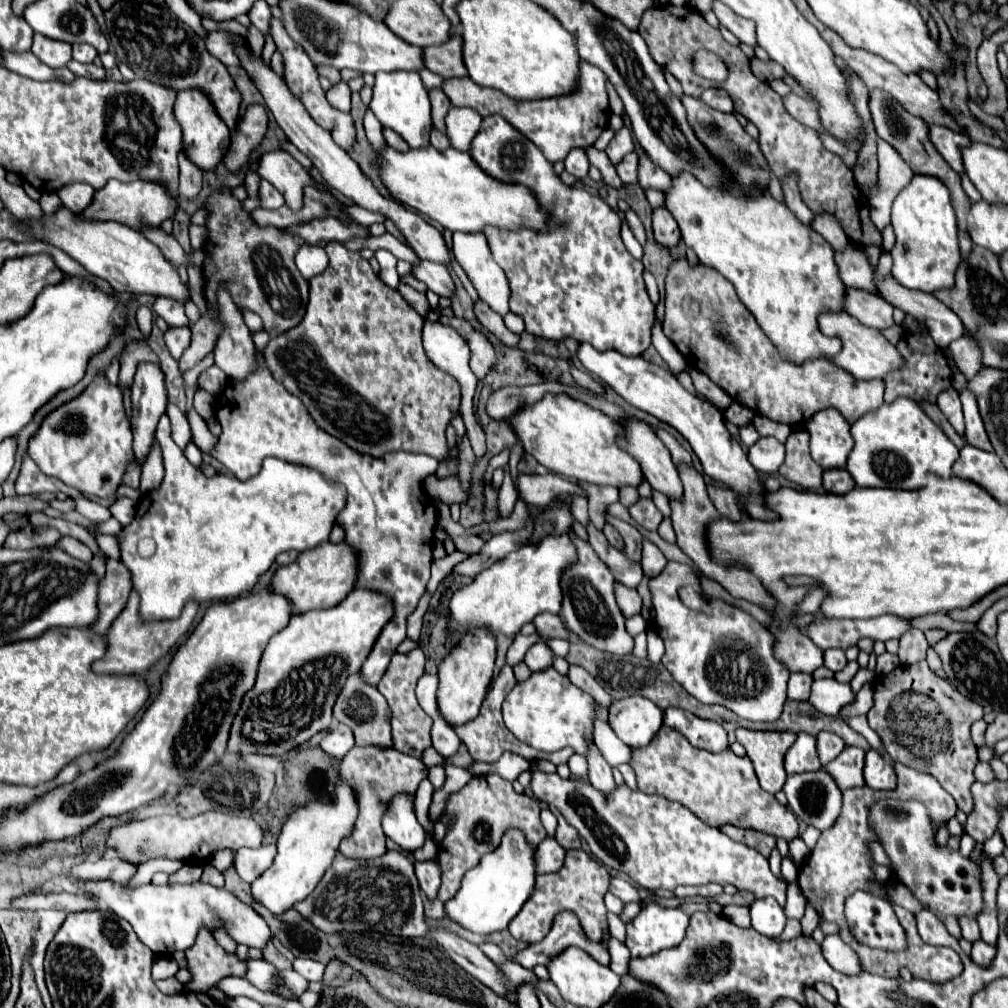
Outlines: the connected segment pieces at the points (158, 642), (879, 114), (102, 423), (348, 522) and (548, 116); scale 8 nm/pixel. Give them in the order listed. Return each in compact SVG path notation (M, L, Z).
M132 590L130 600L122 614L116 618L108 632L108 650L102 660L94 664L94 672L102 674L144 674L154 662L158 662L192 626L194 616L198 612L198 602L192 600L184 606L180 618L176 620L160 620L160 622L144 622L138 612L140 596L136 590Z
M870 90L870 114L872 114L872 122L874 122L874 128L876 128L876 134L878 138L886 140L900 156L902 160L914 170L914 174L926 174L926 176L936 176L940 180L946 182L950 194L952 194L952 204L954 204L954 210L956 210L956 216L958 216L958 226L962 230L966 230L966 216L968 216L968 210L970 210L970 202L960 186L960 176L944 162L944 158L938 154L938 150L934 148L934 144L930 142L928 138L928 124L916 116L912 116L910 112L906 112L894 98L892 94L884 92L884 90Z
M100 376L86 388L84 394L80 394L78 398L70 400L68 404L56 408L42 422L36 436L30 438L28 454L46 476L54 476L70 488L90 492L90 494L96 494L100 498L110 498L122 482L122 474L126 470L126 464L132 462L130 442L132 442L132 432L128 432L128 416L124 412L122 394L120 394L118 386L112 386L106 378Z
M260 354L258 362L260 366L256 374L244 382L230 380L226 390L218 396L216 416L222 424L222 436L210 456L232 470L238 480L256 476L262 468L262 460L274 456L292 464L316 468L324 478L346 486L348 502L338 514L338 524L346 532L346 542L354 546L360 556L356 588L386 592L396 606L396 618L382 630L372 654L368 654L362 666L362 680L370 686L378 686L396 646L406 638L406 616L416 608L430 580L432 534L438 522L438 512L436 504L424 492L422 482L436 472L438 462L426 454L388 452L384 458L358 454L344 446L344 442L324 434L324 430L312 422L308 410L300 406L300 400L288 394L284 386L268 374Z
M580 60L578 88L572 94L562 94L556 98L525 101L504 98L504 94L492 94L492 90L480 90L480 86L476 86L476 82L472 82L468 76L444 80L442 90L448 96L452 106L472 108L482 118L500 114L508 124L512 124L516 130L520 130L520 134L524 134L530 142L534 142L542 150L546 160L550 160L550 162L564 160L568 150L572 150L572 148L592 146L594 140L606 128L608 116L610 116L608 94L606 94L606 76L600 68L596 68L584 60Z

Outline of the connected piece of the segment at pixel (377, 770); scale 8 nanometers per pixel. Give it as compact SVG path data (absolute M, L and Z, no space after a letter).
M354 746L342 760L340 776L348 780L350 786L354 786L358 798L360 798L360 818L356 820L356 830L352 832L350 840L346 838L340 844L340 852L346 858L356 860L372 860L384 854L384 832L382 832L382 816L386 812L388 802L396 794L411 794L415 796L420 782L425 779L428 768L424 763L413 757L396 754L394 748L388 750L376 750L374 746L358 748Z

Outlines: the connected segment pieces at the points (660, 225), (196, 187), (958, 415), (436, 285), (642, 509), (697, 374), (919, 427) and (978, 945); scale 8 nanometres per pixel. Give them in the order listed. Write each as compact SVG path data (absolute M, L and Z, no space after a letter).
M654 208L652 212L654 238L662 246L676 246L680 240L680 228L666 208Z
M184 152L178 154L178 164L180 164L180 196L192 200L198 196L202 188L202 170L194 166Z
M948 388L938 396L938 408L946 416L946 420L954 426L954 430L962 436L964 434L964 416L962 416L960 396L954 388Z
M420 260L416 266L412 266L412 276L428 286L428 290L436 292L438 296L454 296L454 282L446 270L444 264Z
M640 498L640 500L630 508L630 514L632 514L632 518L634 518L642 528L646 528L646 530L650 530L650 532L654 532L654 530L660 526L660 522L662 522L662 514L660 514L660 510L654 506L652 500Z
M692 368L690 376L692 376L694 388L698 390L698 394L704 396L706 400L710 400L712 404L716 404L720 408L728 408L732 404L732 400L728 398L728 394L724 394L724 390L720 390L720 386L716 386L704 372Z
M896 398L892 404L882 404L874 412L866 412L860 420L852 424L852 436L856 440L856 446L852 448L846 470L852 474L856 484L860 488L902 488L902 490L914 490L920 488L928 472L936 474L952 474L952 464L958 458L958 448L946 438L946 434L924 414L918 402L912 402L910 398Z
M982 938L972 944L972 954L970 954L970 956L972 956L972 960L974 960L976 964L980 964L980 966L988 966L988 964L992 962L994 954L996 954L996 948L990 946L990 944L986 944Z

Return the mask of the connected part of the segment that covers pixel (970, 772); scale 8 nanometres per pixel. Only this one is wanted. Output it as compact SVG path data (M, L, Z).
M922 660L912 666L898 666L890 674L874 680L874 706L868 712L868 722L894 762L932 774L940 786L952 794L958 808L970 814L974 808L970 786L974 784L974 766L978 764L970 726L980 720L982 714L980 704L956 694L956 690L948 686L948 680L938 678L926 660Z

